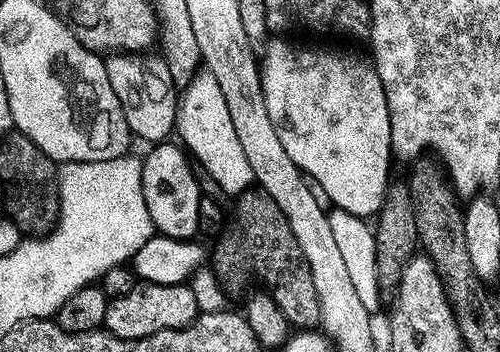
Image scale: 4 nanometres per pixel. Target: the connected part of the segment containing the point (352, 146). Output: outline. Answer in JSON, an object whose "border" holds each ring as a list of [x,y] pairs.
{"border":[[[272,40],[262,54],[262,81],[266,112],[270,112],[270,120],[278,132],[278,140],[282,140],[282,148],[286,148],[286,156],[290,156],[296,167],[315,183],[324,198],[332,201],[335,209],[365,220],[379,214],[384,192],[390,185],[388,161],[393,161],[394,155],[386,92],[371,61],[364,59],[363,62],[348,54],[327,54],[324,50],[299,50],[288,42]]]}

